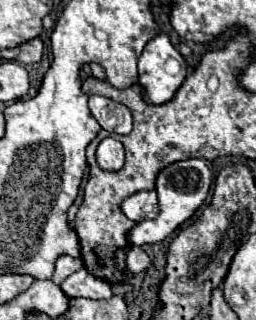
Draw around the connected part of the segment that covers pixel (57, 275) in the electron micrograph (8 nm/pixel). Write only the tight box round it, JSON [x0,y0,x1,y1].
[52,257,80,285]

